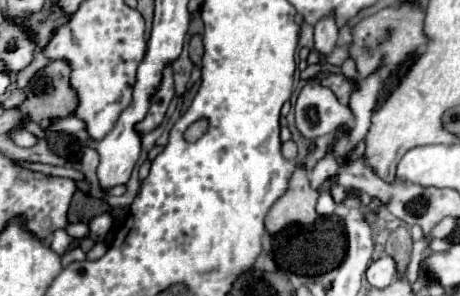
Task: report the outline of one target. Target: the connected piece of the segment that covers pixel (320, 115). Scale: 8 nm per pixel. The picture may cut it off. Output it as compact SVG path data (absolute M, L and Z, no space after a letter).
M320 78L310 80L298 94L294 104L296 130L306 140L316 140L324 134L336 132L340 126L352 122L352 112L342 106L334 92L320 84Z

